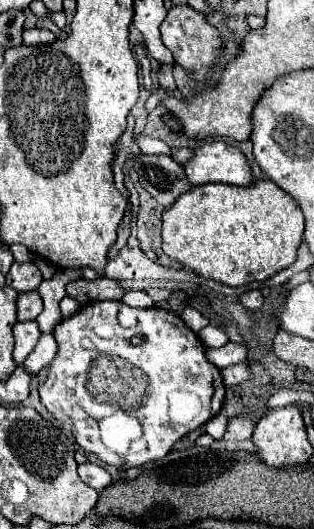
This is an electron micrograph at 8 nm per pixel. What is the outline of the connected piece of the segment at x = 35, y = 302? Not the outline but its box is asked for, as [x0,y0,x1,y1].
[18,291,42,321]

